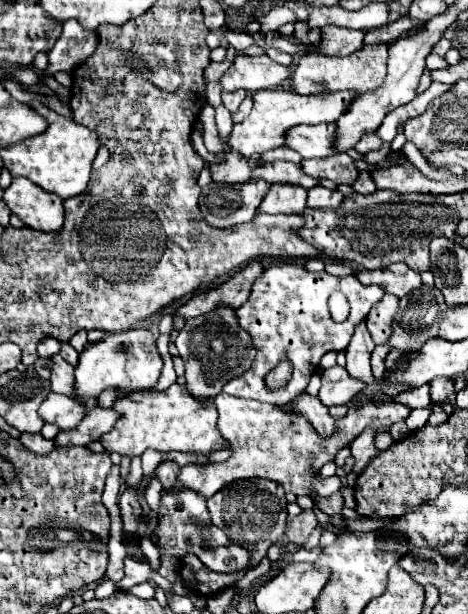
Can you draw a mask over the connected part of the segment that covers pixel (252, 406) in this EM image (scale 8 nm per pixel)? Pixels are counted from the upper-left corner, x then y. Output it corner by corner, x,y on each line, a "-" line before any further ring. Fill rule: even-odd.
219,393
215,397
215,405
217,405
217,411
219,411
219,431
225,439
231,441
231,457
227,461
221,461
221,463
207,463
207,465
199,465
199,463
191,463
191,465
185,465
179,473
179,485
175,487
181,489
181,487
189,487
193,491
197,491
201,497
209,499
213,497
221,487
225,487
227,483
231,481
239,481
239,479
251,479
251,477
263,477
263,479
271,479
271,481
277,481
285,491
291,491
295,495
311,495
311,493
317,493
317,495
331,495
335,491
341,489
341,483
339,483
339,477
321,477
321,467
329,461
333,461
335,453
343,447
349,447
353,443
353,439
357,439
367,427
373,429
373,433
383,433
391,423
395,421
401,421
405,419
407,413
407,407
401,405
401,403
395,403
395,401
373,401
373,399
359,399
357,403
351,401
347,403
347,415
343,419
339,419
335,423
335,435
327,437
327,439
319,439
317,431
311,427
311,423
307,423
307,419
303,419
301,415
297,413
285,413
283,409
275,407
275,405
269,405
269,403
259,403
259,401
249,401
249,399
239,399
239,397
231,397
227,393

